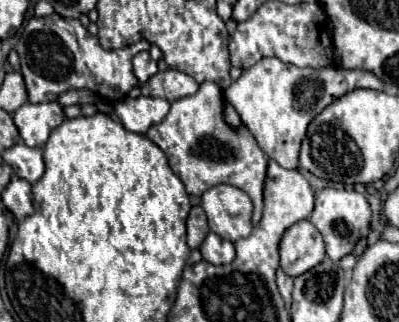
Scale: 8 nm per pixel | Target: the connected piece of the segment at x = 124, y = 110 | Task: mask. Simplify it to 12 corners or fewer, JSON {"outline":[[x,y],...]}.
{"outline":[[123,98],[113,114],[129,132],[145,134],[169,112],[159,98]]}

